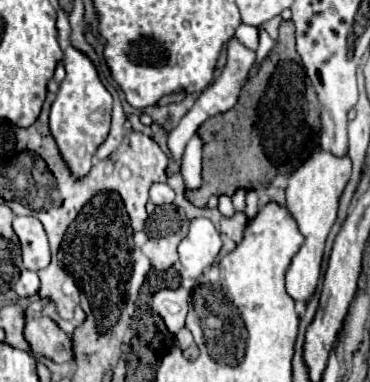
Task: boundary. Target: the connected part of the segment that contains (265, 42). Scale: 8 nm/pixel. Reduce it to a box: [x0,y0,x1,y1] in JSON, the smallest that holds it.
[254,26,275,65]

